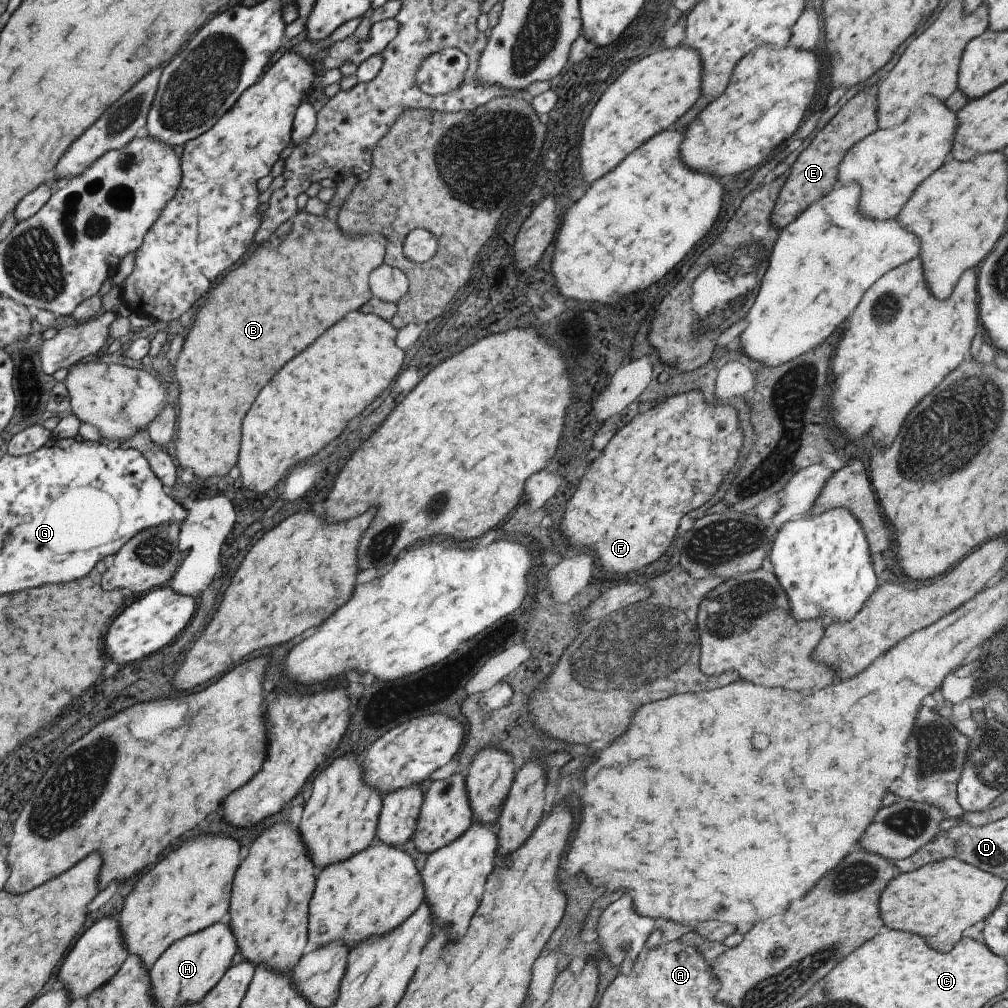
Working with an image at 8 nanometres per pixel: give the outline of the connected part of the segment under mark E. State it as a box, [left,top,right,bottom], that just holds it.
[771,86,879,230]

